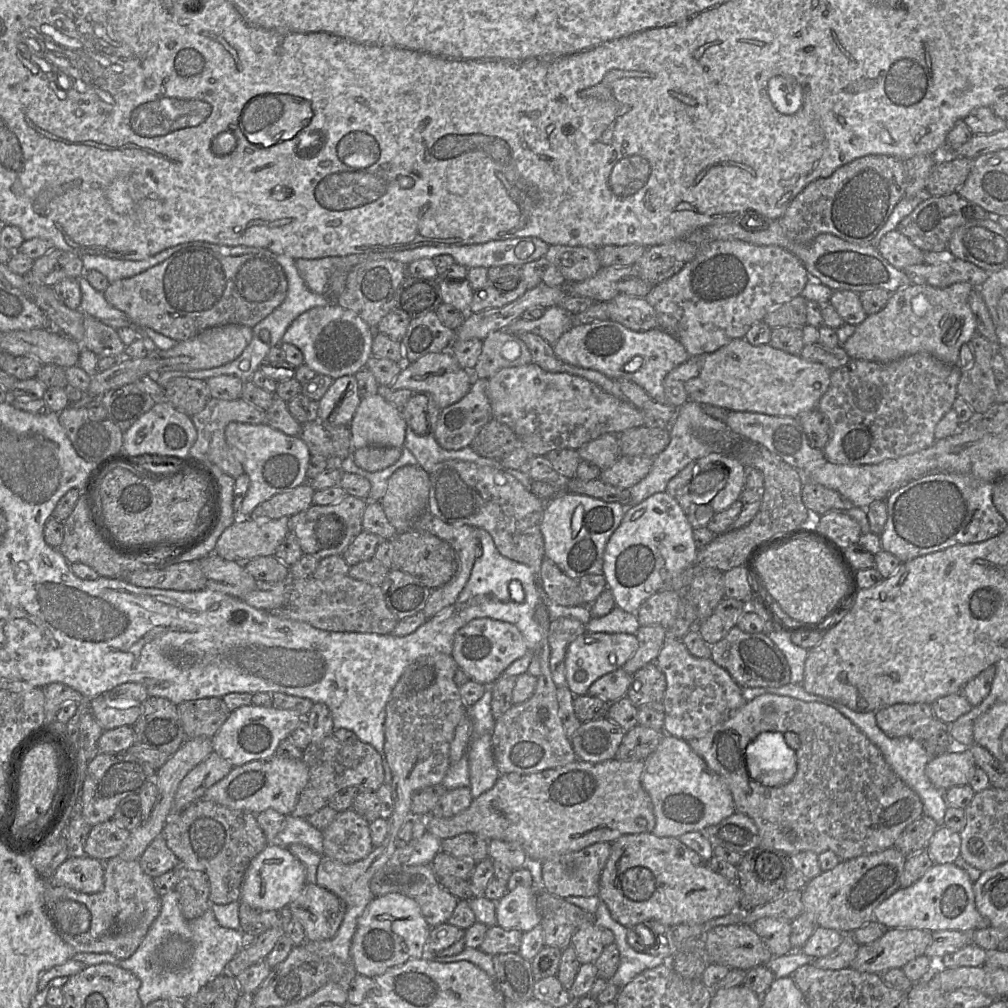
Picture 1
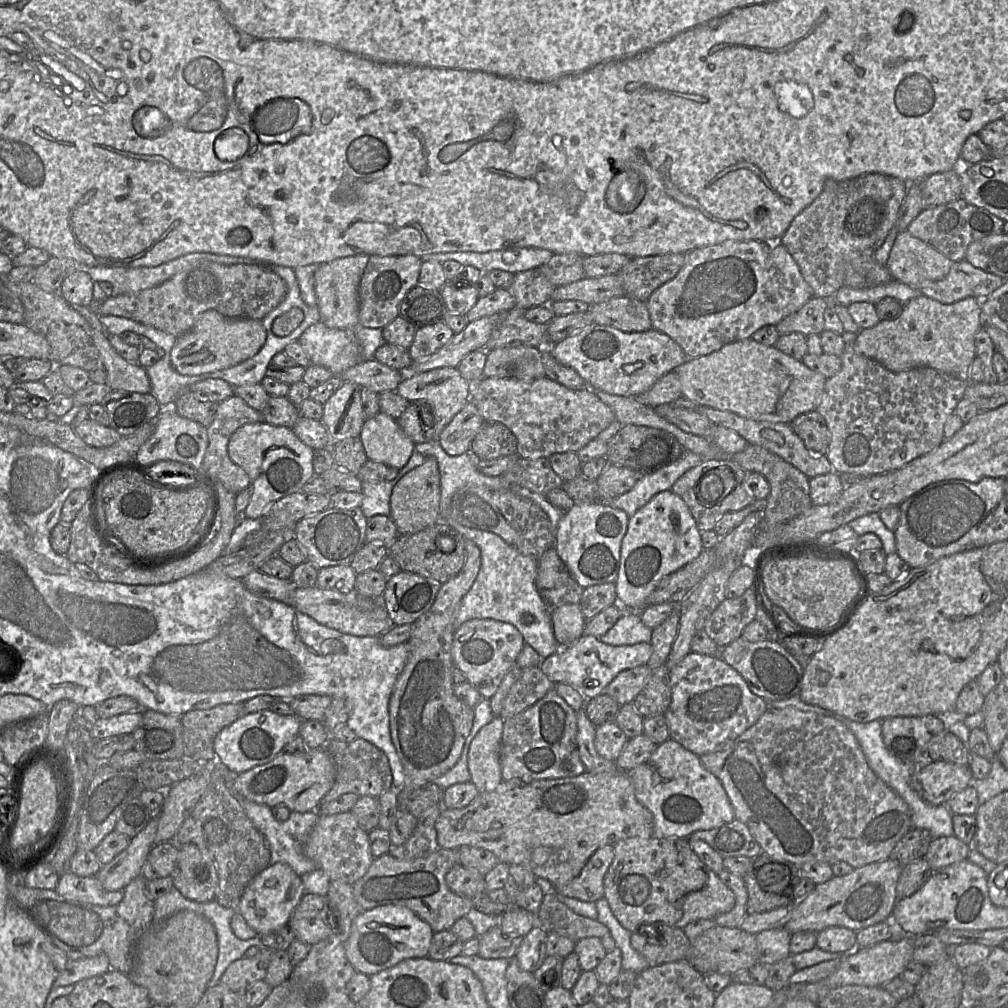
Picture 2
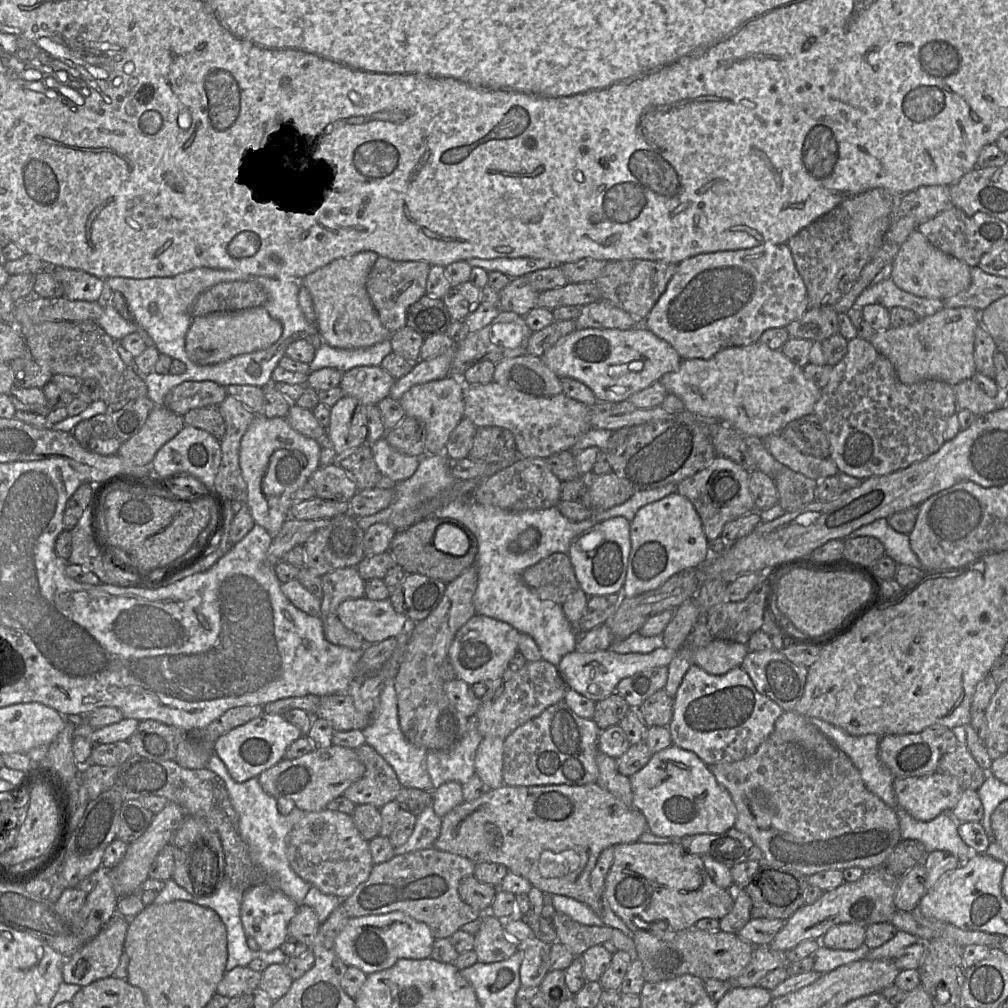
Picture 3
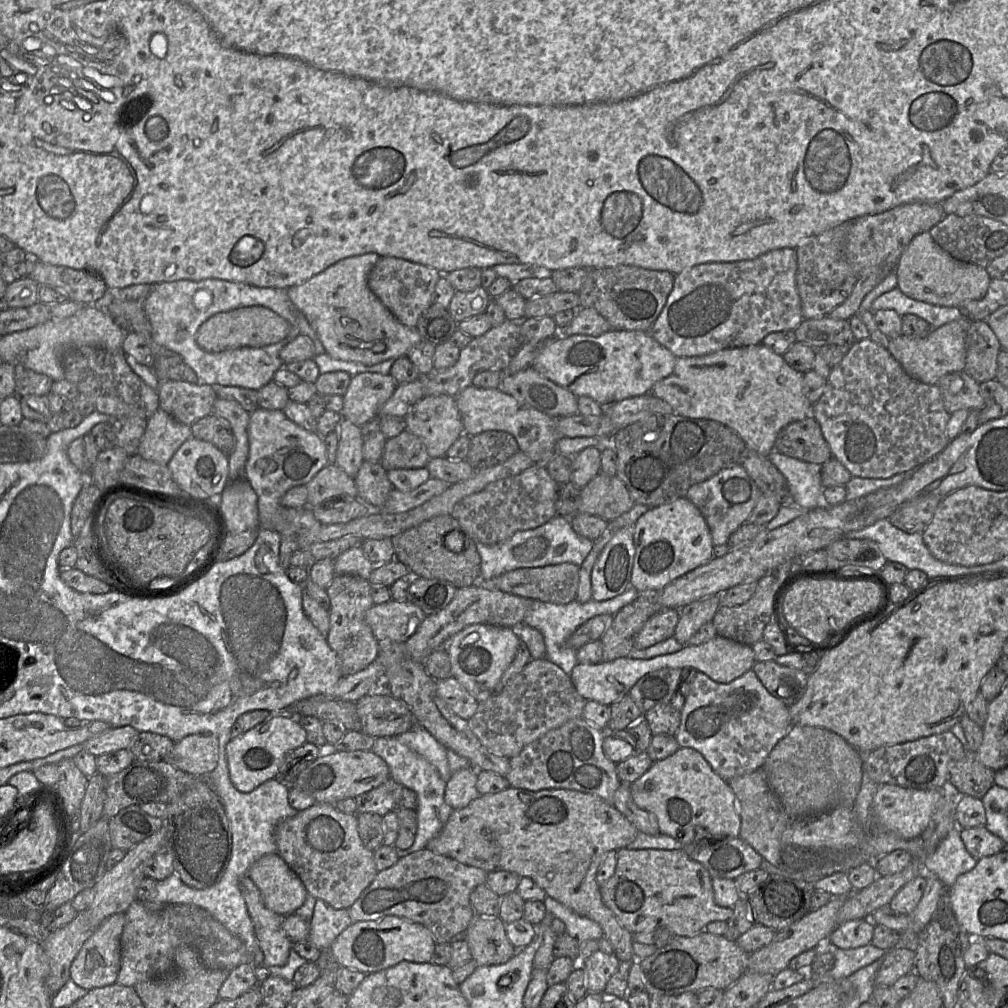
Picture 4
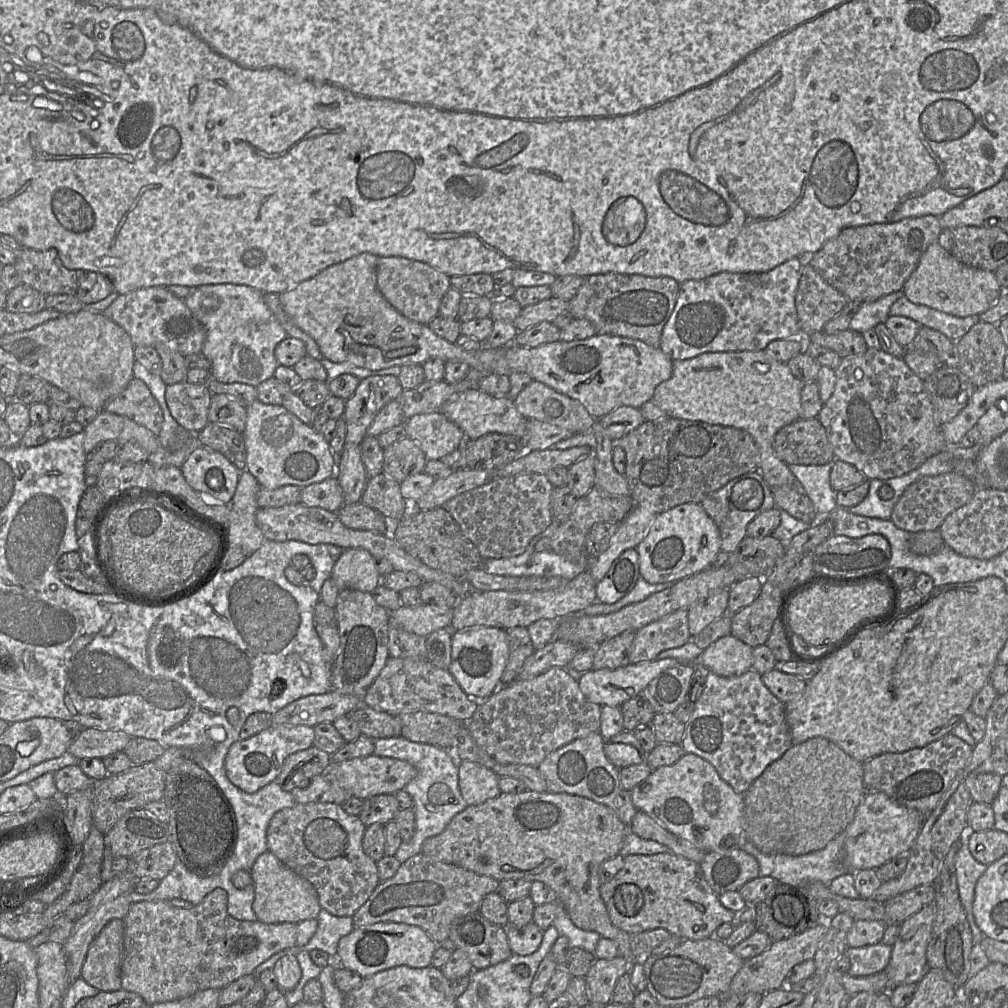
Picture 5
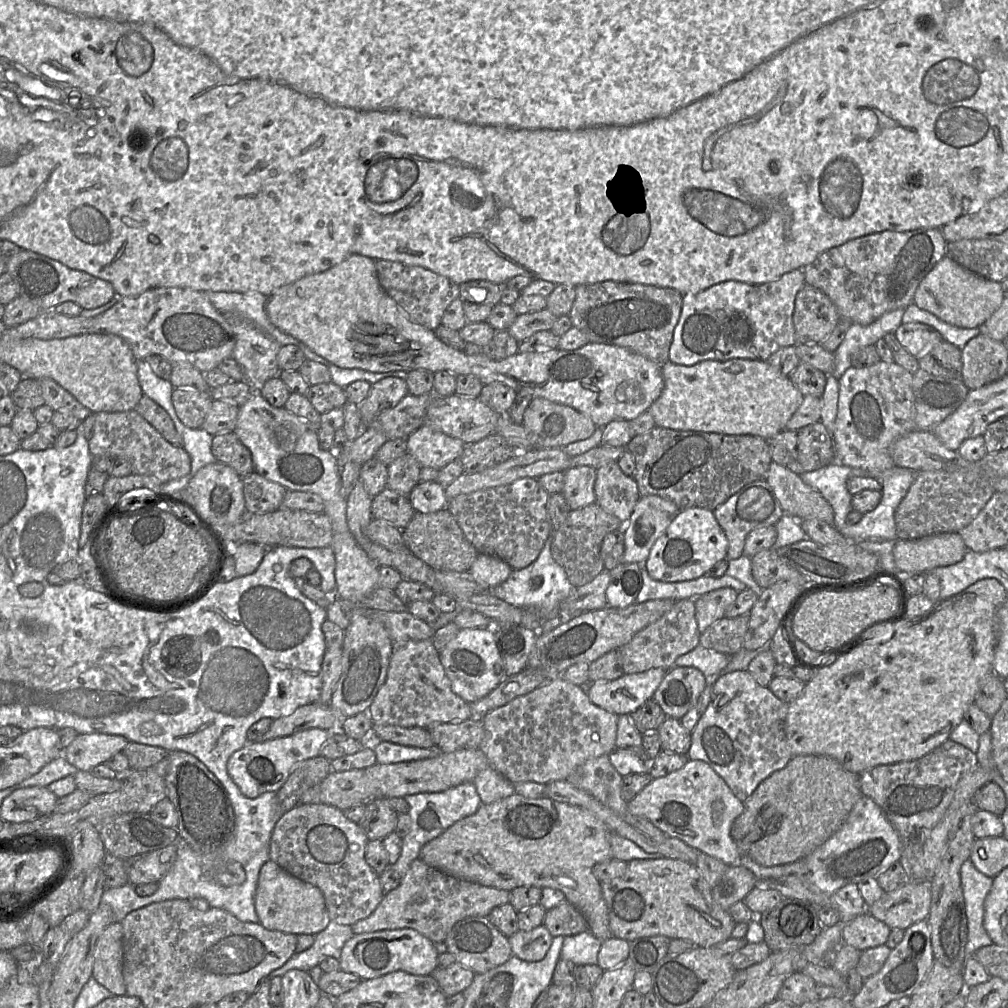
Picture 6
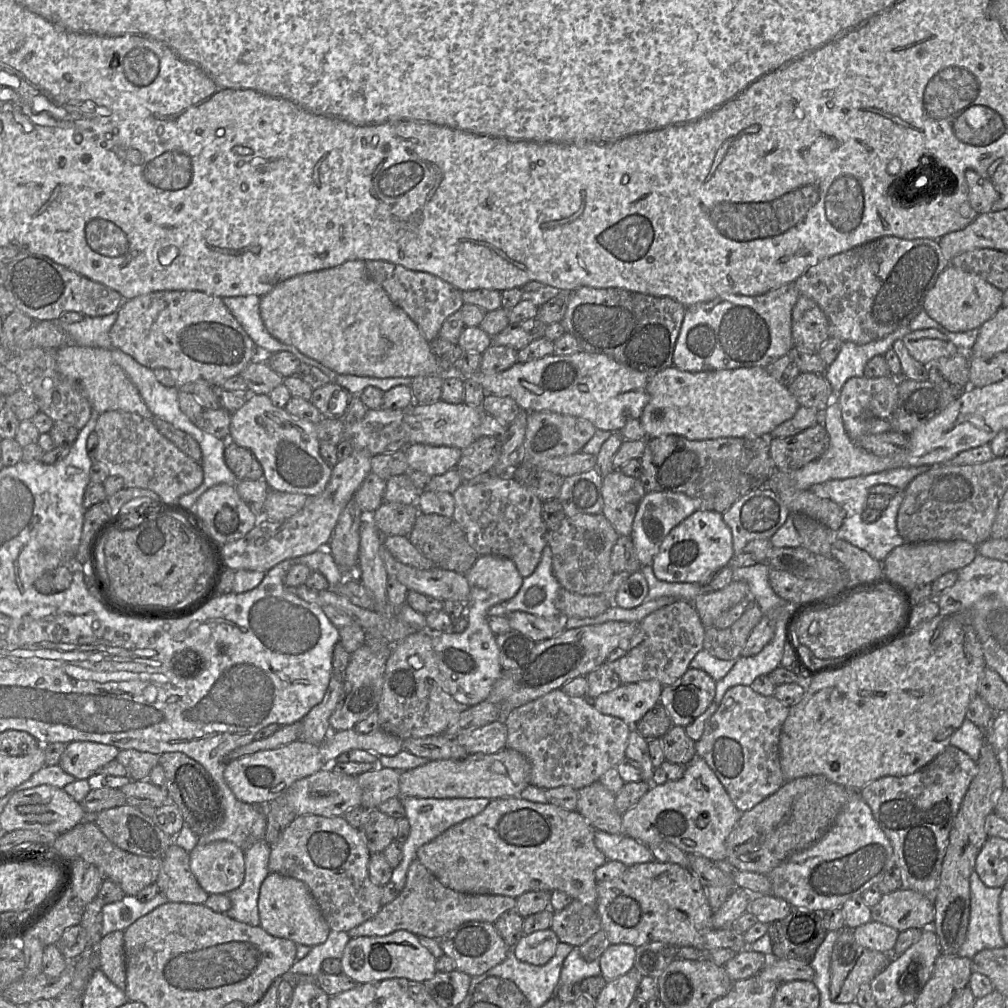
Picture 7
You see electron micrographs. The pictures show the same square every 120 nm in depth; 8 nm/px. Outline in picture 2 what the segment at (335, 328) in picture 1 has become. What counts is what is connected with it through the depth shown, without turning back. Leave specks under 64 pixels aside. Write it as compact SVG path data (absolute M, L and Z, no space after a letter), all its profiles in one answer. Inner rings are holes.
M319 321L301 334L298 343L311 364L325 367L334 376L362 361L355 329L329 328Z

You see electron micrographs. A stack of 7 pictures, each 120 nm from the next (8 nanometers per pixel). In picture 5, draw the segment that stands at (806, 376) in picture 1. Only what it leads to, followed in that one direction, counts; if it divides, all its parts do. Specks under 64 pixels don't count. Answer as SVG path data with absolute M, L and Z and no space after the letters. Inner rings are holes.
M766 350L705 352L690 359L673 360L672 376L655 388L651 400L669 417L698 420L745 430L753 437L759 449L759 471L767 484L770 487L797 488L798 480L788 465L776 455L773 440L782 427L799 418L801 391L804 384L791 373L786 363L775 359Z

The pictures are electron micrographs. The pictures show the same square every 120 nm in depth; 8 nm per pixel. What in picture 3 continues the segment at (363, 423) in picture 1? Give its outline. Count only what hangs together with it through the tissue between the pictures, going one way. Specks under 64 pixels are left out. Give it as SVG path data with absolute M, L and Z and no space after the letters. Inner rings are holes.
M386 437L376 441L370 448L381 474L396 484L410 478L418 468L421 457L398 452L388 443Z

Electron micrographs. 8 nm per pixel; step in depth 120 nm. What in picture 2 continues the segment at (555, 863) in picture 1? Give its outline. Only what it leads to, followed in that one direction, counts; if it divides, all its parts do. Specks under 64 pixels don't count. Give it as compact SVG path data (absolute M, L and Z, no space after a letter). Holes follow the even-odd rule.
M605 845L589 858L580 874L556 892L585 902L597 902L604 897L604 878L614 858L614 846Z

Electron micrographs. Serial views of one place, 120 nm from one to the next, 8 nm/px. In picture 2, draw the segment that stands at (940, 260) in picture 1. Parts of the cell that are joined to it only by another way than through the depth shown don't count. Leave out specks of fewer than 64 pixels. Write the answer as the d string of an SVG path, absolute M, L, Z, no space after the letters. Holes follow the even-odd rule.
M964 259L953 262L943 279L922 284L920 291L940 303L952 304L967 297L983 300L1004 282L1002 277L976 268Z

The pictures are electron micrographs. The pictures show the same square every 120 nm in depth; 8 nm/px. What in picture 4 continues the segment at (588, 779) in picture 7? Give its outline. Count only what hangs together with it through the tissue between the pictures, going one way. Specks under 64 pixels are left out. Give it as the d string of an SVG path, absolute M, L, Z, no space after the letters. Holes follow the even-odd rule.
M545 657L531 659L526 666L504 687L498 689L488 699L479 702L475 714L468 720L470 728L481 744L497 756L512 758L531 742L542 737L546 732L563 725L570 719L580 718L587 700L576 690L570 676L559 666Z

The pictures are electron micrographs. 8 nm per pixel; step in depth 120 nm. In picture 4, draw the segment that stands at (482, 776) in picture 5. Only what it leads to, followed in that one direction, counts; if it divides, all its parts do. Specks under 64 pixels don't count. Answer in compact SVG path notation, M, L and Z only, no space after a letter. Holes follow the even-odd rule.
M464 768L455 772L447 781L444 800L454 810L462 809L480 796L476 788L478 770Z

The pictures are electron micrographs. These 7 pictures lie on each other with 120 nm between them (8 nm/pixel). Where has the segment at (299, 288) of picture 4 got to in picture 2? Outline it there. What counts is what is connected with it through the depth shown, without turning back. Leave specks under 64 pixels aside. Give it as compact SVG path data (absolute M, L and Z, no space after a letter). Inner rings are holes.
M357 254L335 259L318 266L314 274L314 289L320 321L329 328L356 329L359 325L359 285L369 255Z

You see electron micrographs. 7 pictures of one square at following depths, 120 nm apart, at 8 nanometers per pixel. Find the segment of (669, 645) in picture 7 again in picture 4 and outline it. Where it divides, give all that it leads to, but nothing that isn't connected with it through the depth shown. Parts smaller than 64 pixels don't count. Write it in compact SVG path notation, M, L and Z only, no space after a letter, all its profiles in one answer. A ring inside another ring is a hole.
M661 609L650 617L634 639L634 648L645 649L673 637L679 609Z

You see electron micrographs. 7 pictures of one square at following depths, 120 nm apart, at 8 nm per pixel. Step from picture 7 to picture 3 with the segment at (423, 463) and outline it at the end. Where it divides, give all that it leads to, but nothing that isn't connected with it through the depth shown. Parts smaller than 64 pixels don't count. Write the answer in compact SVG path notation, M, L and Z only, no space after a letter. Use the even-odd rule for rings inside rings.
M449 375L443 379L413 386L400 399L406 416L416 418L425 428L427 454L436 455L445 451L451 432L465 417L465 390L466 386L460 378Z

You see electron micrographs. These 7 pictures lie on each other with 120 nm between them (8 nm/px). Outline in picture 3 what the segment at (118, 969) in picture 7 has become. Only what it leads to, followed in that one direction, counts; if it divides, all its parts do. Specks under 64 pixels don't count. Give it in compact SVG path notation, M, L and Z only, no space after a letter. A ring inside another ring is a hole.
M116 914L96 937L85 943L72 957L66 958L62 966L63 982L83 987L96 980L113 976L124 953L129 920Z

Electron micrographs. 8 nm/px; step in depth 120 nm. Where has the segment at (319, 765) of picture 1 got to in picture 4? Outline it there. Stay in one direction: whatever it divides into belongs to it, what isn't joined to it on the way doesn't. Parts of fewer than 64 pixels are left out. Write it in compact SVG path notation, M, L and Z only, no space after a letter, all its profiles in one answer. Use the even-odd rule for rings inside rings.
M388 778L380 786L356 796L357 813L372 812L384 816L396 810L403 786Z

